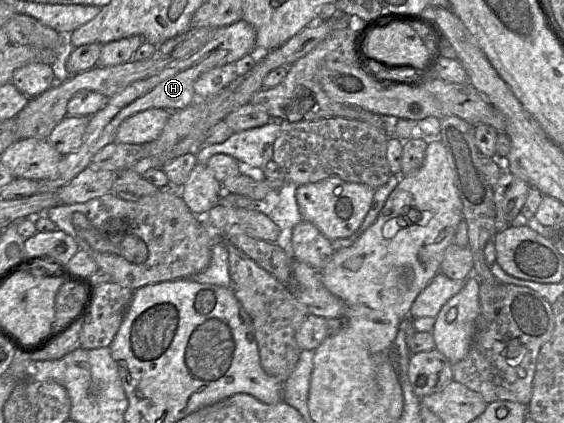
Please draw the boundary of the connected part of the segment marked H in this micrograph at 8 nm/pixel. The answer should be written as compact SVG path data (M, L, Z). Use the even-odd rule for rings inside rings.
M240 19L225 27L217 28L209 41L191 55L170 62L156 74L135 81L109 97L104 106L90 116L81 146L62 157L58 177L39 181L41 182L39 193L57 191L88 168L96 153L115 142L118 127L126 118L149 108L161 108L172 112L191 105L196 100L194 83L202 73L228 63L234 64L255 49L255 42L254 27Z

